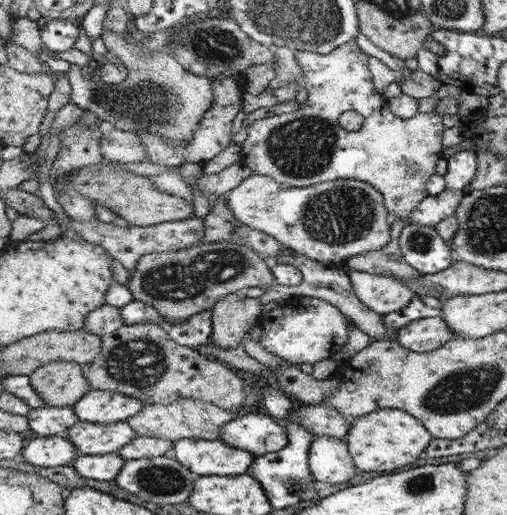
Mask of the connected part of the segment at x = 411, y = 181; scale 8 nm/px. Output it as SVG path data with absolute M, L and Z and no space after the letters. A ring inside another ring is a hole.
M355 40L347 41L344 45L336 46L336 48L326 55L296 48L295 56L297 57L299 66L303 69L297 84L299 85L299 88L304 88L305 91L308 92L307 102L302 104L300 108L292 113L272 115L270 117L265 117L264 119L259 119L252 125L249 125L247 127L247 138L241 146L241 161L243 164L246 167L249 167L254 174L266 175L268 177L272 176L276 181L285 184L286 186L298 188L305 188L314 184L322 184L327 181L338 179L356 179L358 181L369 183L370 185L375 186L376 189L379 189L380 193L383 193L383 200L386 202L391 219L392 217L399 216L400 221L402 221L404 225L412 224L411 213L416 207L418 207L420 201L429 196L429 193L427 192L428 181L430 181L430 177L435 173L434 169L436 169L436 161L443 157L443 133L445 132L446 127L442 124L441 116L434 111L428 113L418 112L410 119L402 119L401 117L394 115L390 111L388 99L384 97L383 94L376 92L370 70L368 69L368 55L360 50ZM344 111L356 111L356 113L361 113L364 116L364 123L360 130L348 131L338 124L338 117L340 117Z

